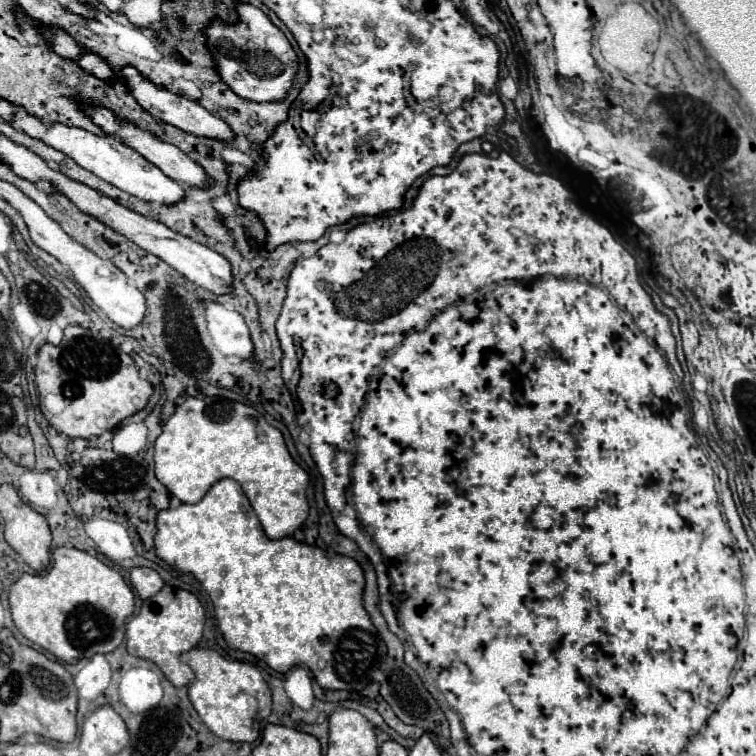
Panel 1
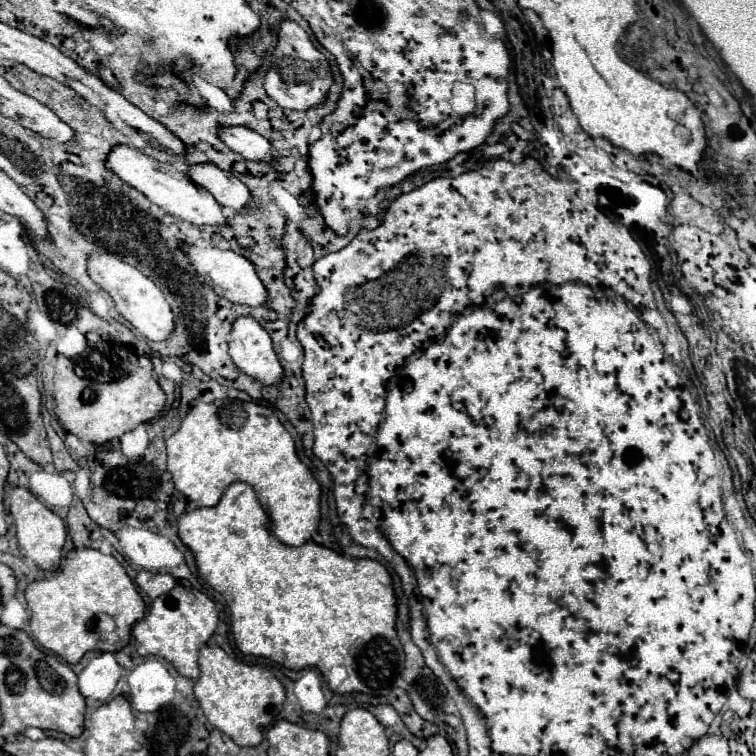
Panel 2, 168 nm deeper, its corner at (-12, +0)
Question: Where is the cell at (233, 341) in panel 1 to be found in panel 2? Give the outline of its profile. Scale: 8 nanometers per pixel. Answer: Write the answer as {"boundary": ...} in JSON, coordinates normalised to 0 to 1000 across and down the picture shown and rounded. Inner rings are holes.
{"boundary":[[[333,418],[310,423],[302,447],[302,468],[323,495],[349,511],[365,508],[373,500],[373,484],[360,460],[360,447]]]}

